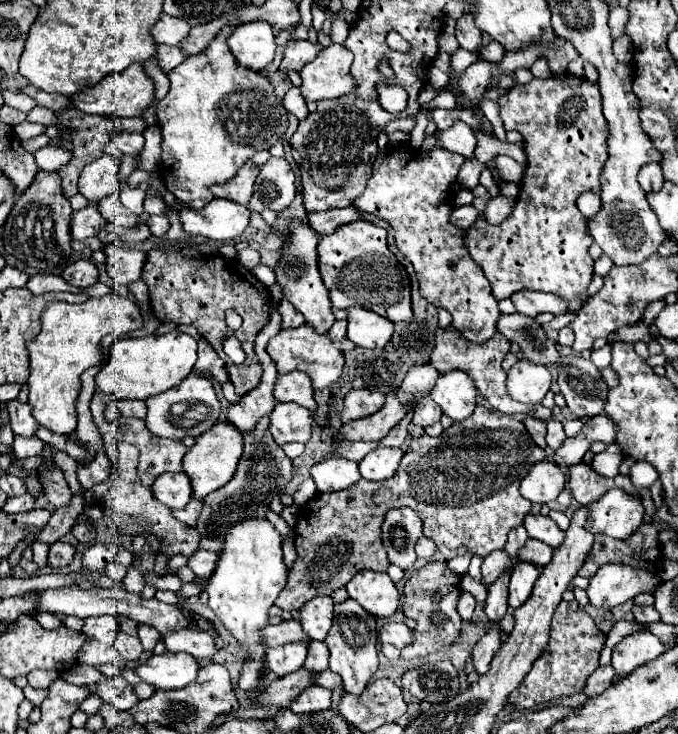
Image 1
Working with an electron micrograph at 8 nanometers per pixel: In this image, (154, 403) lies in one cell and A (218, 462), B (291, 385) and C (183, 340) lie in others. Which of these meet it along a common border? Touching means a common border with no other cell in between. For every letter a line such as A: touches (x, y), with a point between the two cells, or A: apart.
A: touches (207, 430)
B: apart
C: touches (169, 388)

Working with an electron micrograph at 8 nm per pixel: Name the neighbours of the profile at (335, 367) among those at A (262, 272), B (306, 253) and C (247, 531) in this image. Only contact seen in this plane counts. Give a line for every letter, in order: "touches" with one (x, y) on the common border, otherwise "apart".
A: apart
B: touches (318, 331)
C: apart

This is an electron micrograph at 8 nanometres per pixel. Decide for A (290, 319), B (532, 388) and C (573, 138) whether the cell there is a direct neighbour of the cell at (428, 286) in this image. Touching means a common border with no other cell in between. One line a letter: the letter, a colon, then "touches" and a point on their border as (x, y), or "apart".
A: apart
B: apart
C: touches (479, 266)

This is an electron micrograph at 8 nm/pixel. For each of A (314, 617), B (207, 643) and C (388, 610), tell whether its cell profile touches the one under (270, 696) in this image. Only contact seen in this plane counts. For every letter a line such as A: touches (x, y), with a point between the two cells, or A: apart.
A: apart
B: apart
C: apart

